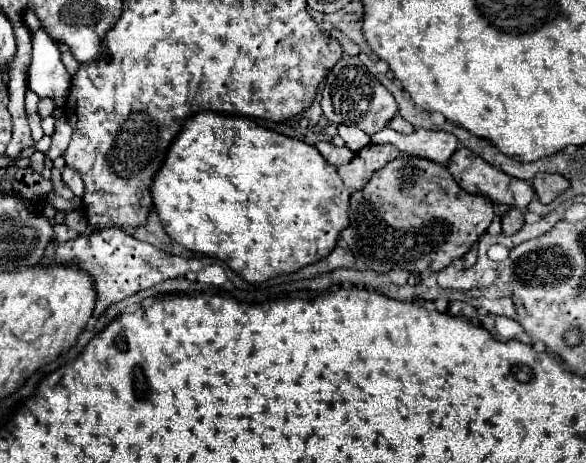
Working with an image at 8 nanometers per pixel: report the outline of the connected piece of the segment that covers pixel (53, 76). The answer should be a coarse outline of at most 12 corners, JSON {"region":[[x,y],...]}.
{"region":[[32,33],[28,89],[64,107],[70,75],[56,41]]}

